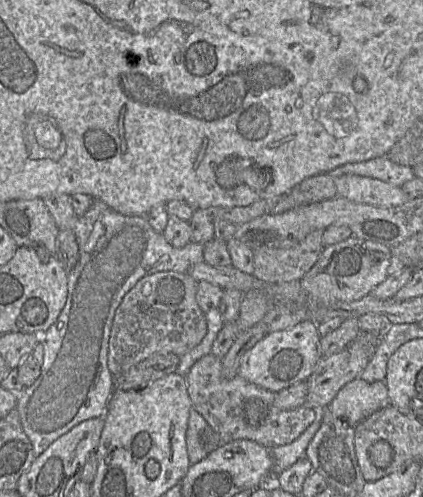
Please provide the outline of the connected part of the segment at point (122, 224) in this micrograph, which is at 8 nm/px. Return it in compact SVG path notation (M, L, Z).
M93 199L92 204L87 210L87 212L83 216L78 217L73 232L76 236L76 241L78 243L79 260L72 270L67 271L68 293L65 305L55 322L48 328L46 332L41 335L41 340L44 346L44 361L41 366L41 373L39 377L31 386L29 386L28 388L24 388L22 392L18 394L17 397L16 409L20 417L22 428L25 434L28 436L29 440L31 441L34 457L38 457L39 455L41 455L49 447L50 444L52 444L57 438L59 438L63 434L67 433L71 428L73 428L77 424L88 419L105 416L109 399L114 391L114 377L109 371L107 365L109 336L115 311L120 305L125 294L135 286L138 280L140 280L146 275L170 270L180 273L188 273L188 271L195 264L204 262L204 243L195 243L190 241L182 248L175 248L165 240L164 235L162 233L156 232L150 226L147 216L127 216L120 214L111 209L109 206L107 206L103 201L98 199Z

